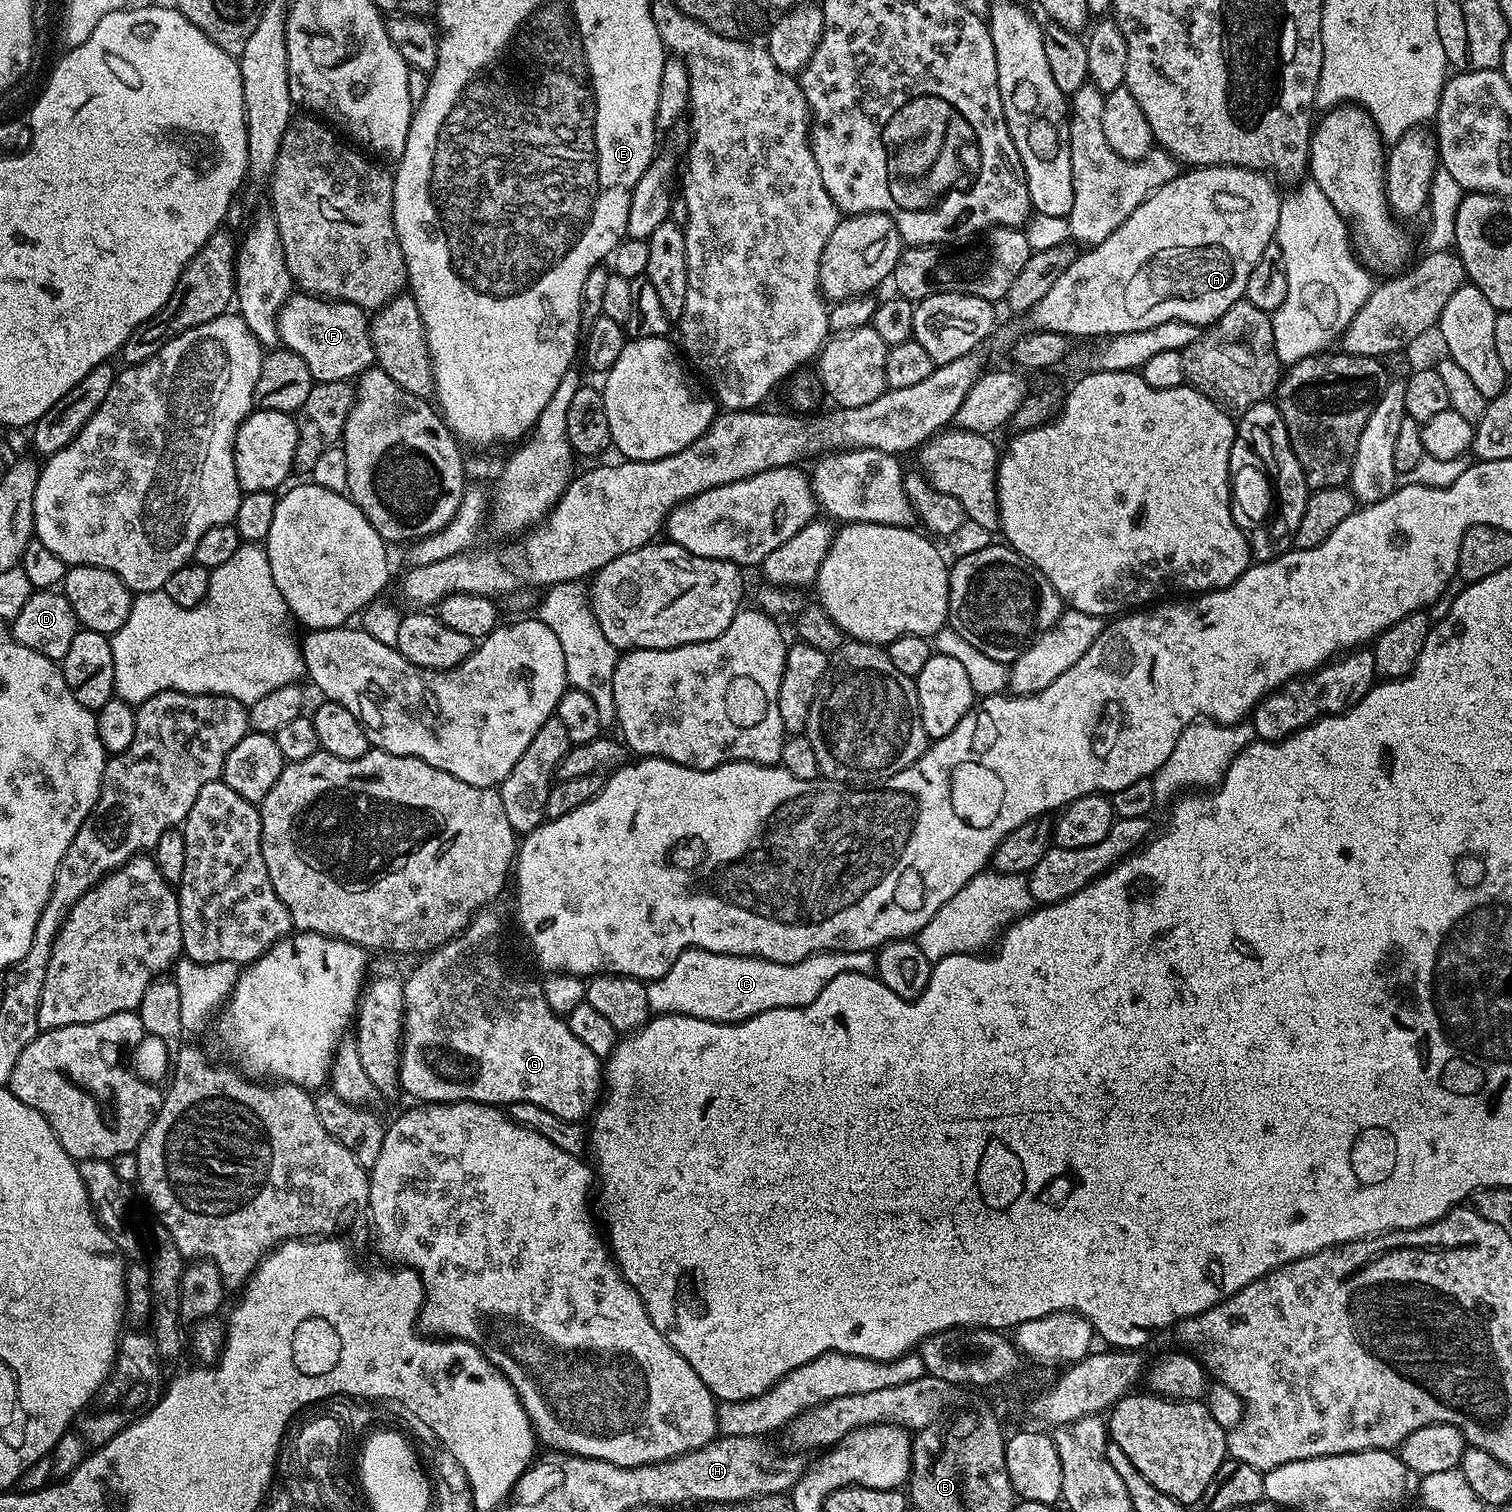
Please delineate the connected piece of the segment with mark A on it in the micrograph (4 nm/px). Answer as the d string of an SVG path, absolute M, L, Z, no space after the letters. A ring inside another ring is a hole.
M1223 164L1213 168L1192 166L1181 171L1179 176L1166 182L1166 186L1162 186L1157 192L1150 194L1150 198L1146 198L1146 202L1142 202L1142 206L1138 206L1138 210L1134 210L1134 214L1130 214L1130 218L1126 218L1126 222L1122 222L1122 226L1118 226L1118 230L1114 230L1114 234L1110 234L1110 238L1106 238L1101 244L1091 245L1087 250L1081 251L1077 255L1076 261L1066 270L1062 270L1062 274L1058 274L1054 286L1050 286L1050 291L1046 293L1046 298L1042 298L1042 302L1033 306L1030 313L1031 327L1042 332L1057 332L1069 338L1075 338L1075 336L1103 338L1130 334L1134 330L1150 330L1150 326L1162 326L1162 322L1174 322L1175 320L1190 322L1197 326L1215 325L1220 317L1225 316L1232 307L1241 303L1246 290L1246 282L1250 278L1250 270L1254 270L1254 266L1258 262L1258 258L1262 258L1266 246L1270 246L1275 241L1282 199L1281 193L1276 193L1275 187L1277 188L1277 185L1271 175L1255 172L1253 168L1231 168Z

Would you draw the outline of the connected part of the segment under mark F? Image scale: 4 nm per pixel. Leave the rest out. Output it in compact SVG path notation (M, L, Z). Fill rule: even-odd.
M297 291L288 297L278 314L280 344L298 354L310 369L313 381L351 381L373 367L376 355L368 325L370 316L365 309L345 300L326 300Z

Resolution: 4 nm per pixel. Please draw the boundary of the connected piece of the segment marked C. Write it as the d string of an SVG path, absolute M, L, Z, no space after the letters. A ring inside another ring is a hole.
M687 948L674 962L674 966L670 966L666 974L662 974L662 978L648 984L648 1006L656 1014L693 1016L699 1020L709 1020L719 1024L737 1024L754 1018L766 1010L806 1006L814 1002L814 998L818 998L818 994L822 994L822 990L826 990L826 986L830 986L830 982L834 982L838 974L871 973L875 967L876 958L872 952L815 952L814 955L802 958L793 964L783 964L764 960L760 956L727 956L717 952L707 952L701 948Z

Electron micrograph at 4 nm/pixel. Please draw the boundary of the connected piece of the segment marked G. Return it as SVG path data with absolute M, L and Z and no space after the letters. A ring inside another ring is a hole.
M481 910L473 916L471 922L465 926L464 931L459 936L455 936L452 940L447 940L440 948L435 948L434 951L427 953L416 964L416 969L404 980L404 1030L400 1042L400 1088L403 1091L408 1091L413 1096L413 1101L416 1102L451 1102L454 1100L473 1100L476 1104L491 1104L493 1106L507 1106L514 1102L534 1102L534 1106L542 1106L542 1110L550 1110L550 1114L554 1114L563 1120L583 1121L595 1109L598 1101L602 1096L602 1060L601 1057L594 1055L587 1046L582 1046L582 1042L578 1042L578 1038L574 1038L574 1034L570 1034L570 1026L565 1017L558 1015L554 1010L550 1010L550 1006L546 1002L546 994L542 994L542 986L540 980L534 978L531 980L528 976L519 976L516 972L511 972L504 965L504 956L500 953L500 935L504 932L504 920L498 913L493 910Z

